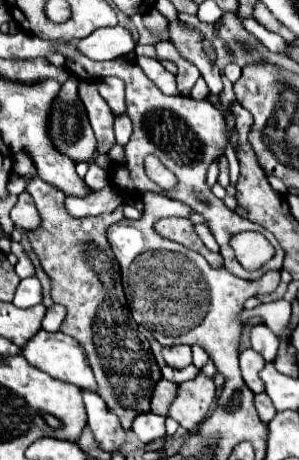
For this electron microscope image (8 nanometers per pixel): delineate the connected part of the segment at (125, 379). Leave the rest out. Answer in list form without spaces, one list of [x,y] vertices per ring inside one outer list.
[[[30,178],[26,192],[34,198],[36,208],[40,212],[40,218],[42,218],[40,228],[28,232],[30,244],[32,244],[34,252],[36,252],[36,256],[40,258],[44,272],[52,280],[52,300],[66,308],[66,318],[64,318],[60,330],[64,334],[72,336],[84,348],[84,352],[88,356],[88,362],[90,362],[90,368],[92,368],[92,372],[96,376],[96,382],[98,382],[98,394],[108,404],[108,408],[120,418],[124,430],[130,432],[132,420],[138,414],[150,412],[152,390],[154,390],[156,382],[162,378],[162,374],[160,374],[160,366],[156,364],[156,358],[154,358],[154,354],[150,350],[150,344],[148,344],[146,336],[142,332],[138,332],[138,326],[132,320],[128,302],[126,302],[124,292],[122,292],[120,266],[118,266],[118,262],[114,258],[114,252],[112,252],[112,248],[108,244],[108,238],[106,238],[108,226],[124,218],[124,206],[126,204],[120,204],[114,212],[108,212],[108,214],[72,218],[64,210],[64,198],[66,198],[64,192],[56,190],[54,186],[48,186],[44,180]]]

